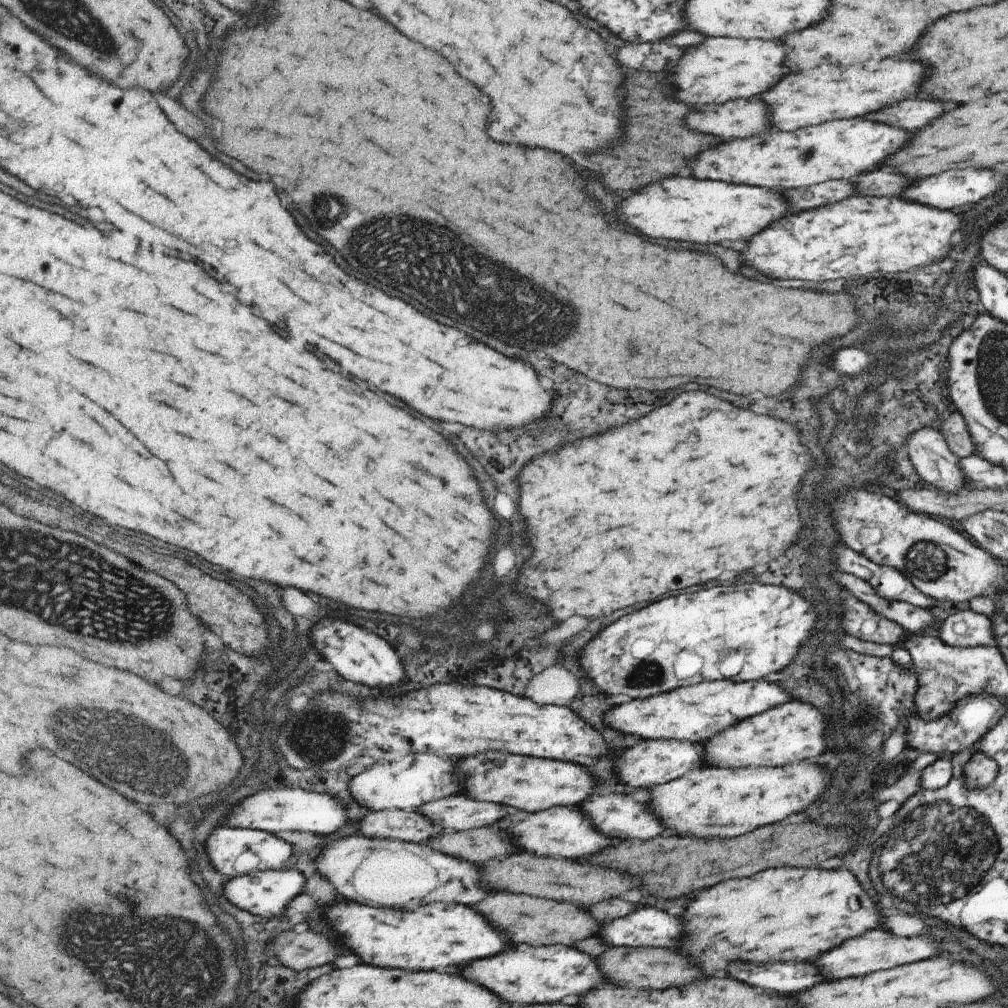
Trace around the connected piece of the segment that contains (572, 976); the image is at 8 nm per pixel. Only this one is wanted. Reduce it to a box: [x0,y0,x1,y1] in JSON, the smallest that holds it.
[461,945,601,1004]

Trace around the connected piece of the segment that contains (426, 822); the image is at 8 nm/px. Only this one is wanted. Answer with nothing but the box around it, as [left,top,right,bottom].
[357,810,439,843]

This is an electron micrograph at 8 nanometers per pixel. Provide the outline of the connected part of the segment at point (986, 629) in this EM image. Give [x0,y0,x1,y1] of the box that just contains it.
[933,609,995,647]

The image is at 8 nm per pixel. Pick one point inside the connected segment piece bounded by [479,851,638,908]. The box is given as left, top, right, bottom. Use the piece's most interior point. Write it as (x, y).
(557, 879)

